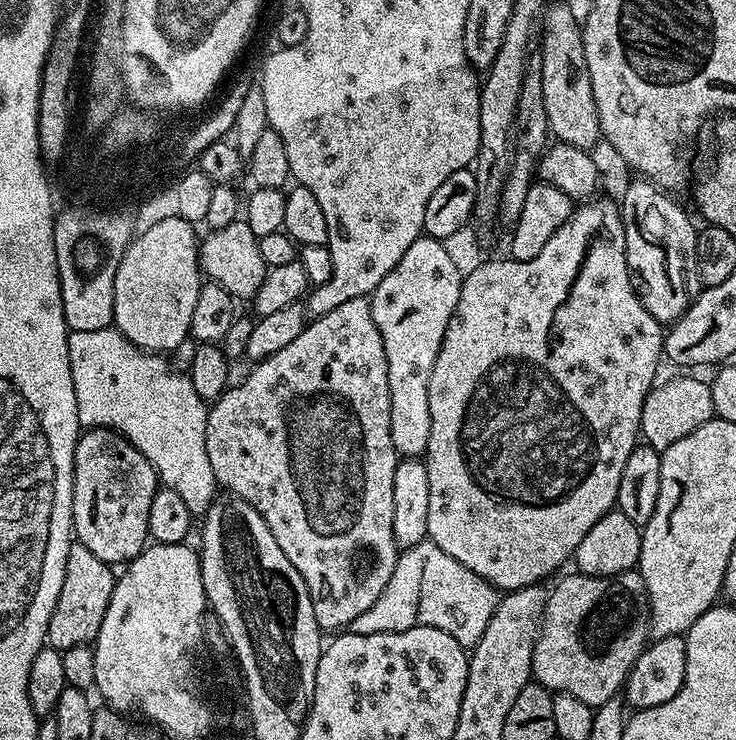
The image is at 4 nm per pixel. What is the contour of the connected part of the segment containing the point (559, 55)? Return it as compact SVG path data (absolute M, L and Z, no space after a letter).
M549 3L542 13L542 28L544 38L540 44L538 59L542 62L542 102L546 102L546 118L548 131L561 144L578 146L585 150L595 149L596 143L601 143L600 119L598 106L594 102L594 86L590 86L590 66L586 66L586 46L584 33L578 23L578 16L572 13L568 4Z

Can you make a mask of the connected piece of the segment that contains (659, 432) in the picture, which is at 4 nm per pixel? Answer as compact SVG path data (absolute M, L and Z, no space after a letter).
M680 374L663 383L653 385L643 403L642 418L640 419L641 437L645 443L656 451L664 451L678 442L679 438L692 433L700 425L715 417L713 410L713 394L711 385L690 374Z

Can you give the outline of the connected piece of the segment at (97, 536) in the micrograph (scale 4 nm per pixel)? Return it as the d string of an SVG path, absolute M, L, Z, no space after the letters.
M89 428L76 444L72 471L72 530L75 539L86 546L90 554L98 554L102 562L113 566L128 563L128 472L132 472L132 456L137 452L125 436L111 428Z

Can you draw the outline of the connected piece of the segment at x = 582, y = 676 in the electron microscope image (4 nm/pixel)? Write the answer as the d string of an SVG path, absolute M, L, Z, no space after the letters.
M636 570L617 576L575 575L561 575L548 592L532 675L549 692L565 692L595 710L623 689L634 662L649 643L648 595Z

